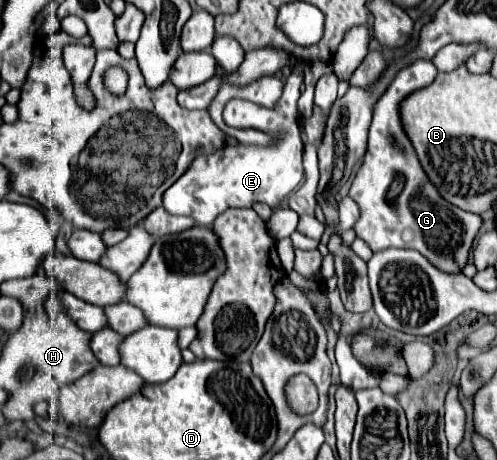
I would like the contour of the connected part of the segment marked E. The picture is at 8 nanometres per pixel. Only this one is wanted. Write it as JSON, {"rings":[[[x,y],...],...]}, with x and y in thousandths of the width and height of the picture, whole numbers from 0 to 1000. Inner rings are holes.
{"rings":[[[610,137],[590,154],[569,189],[569,207],[553,233],[525,233],[501,220],[469,215],[453,228],[453,263],[469,276],[509,276],[549,298],[549,315],[513,320],[489,311],[461,311],[429,333],[400,333],[380,367],[360,385],[360,398],[344,402],[328,424],[328,450],[344,467],[376,467],[396,480],[396,489],[425,489],[449,459],[465,450],[509,450],[513,441],[537,441],[541,450],[561,450],[569,433],[606,398],[610,389],[610,311],[598,272],[598,215],[602,189],[610,180]]]}

